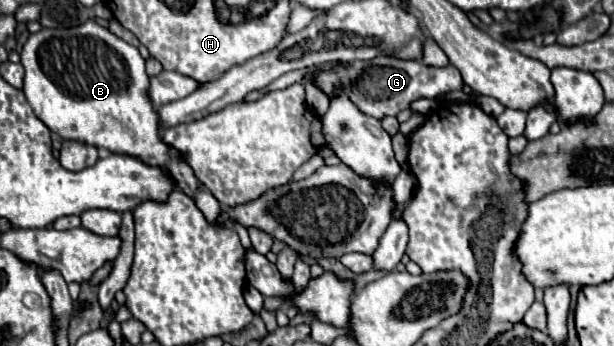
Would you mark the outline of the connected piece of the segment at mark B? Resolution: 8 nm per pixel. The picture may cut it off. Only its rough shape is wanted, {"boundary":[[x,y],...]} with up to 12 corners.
{"boundary":[[96,21],[22,47],[24,95],[62,139],[164,167],[218,201],[162,145],[136,47]]}

